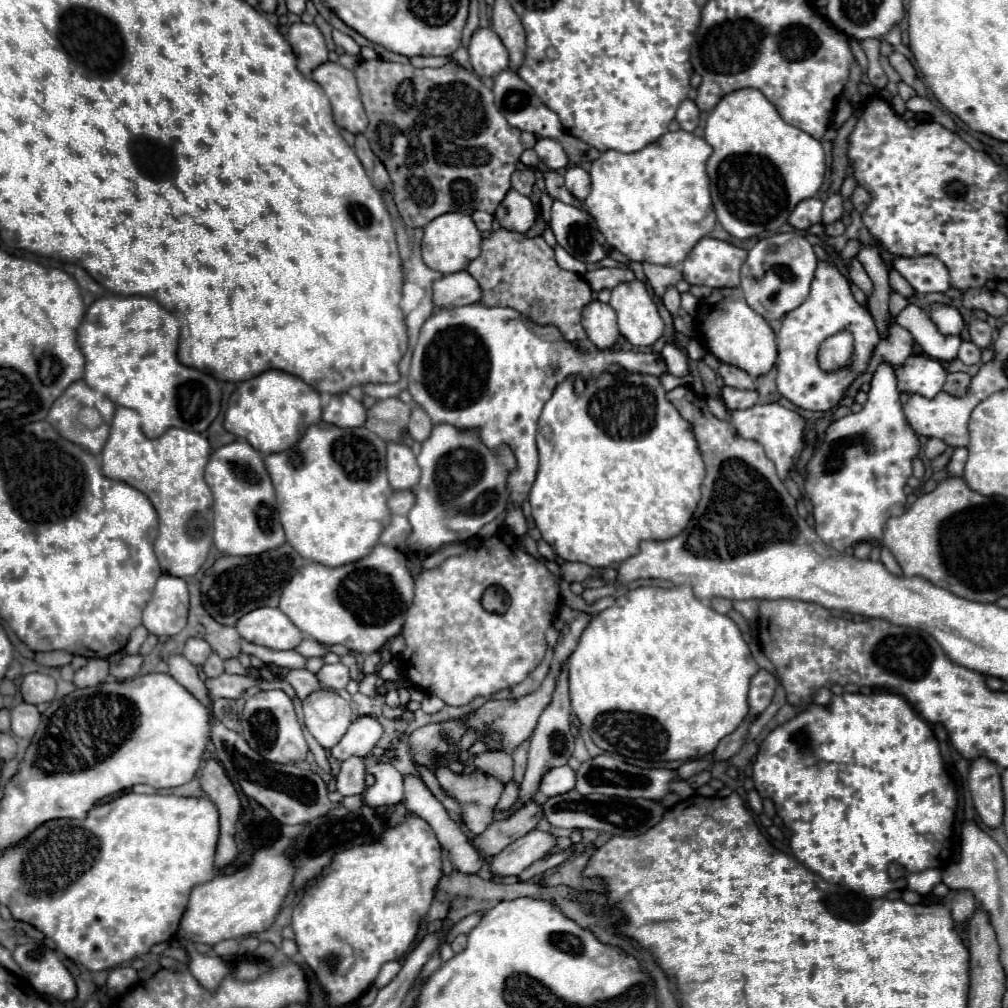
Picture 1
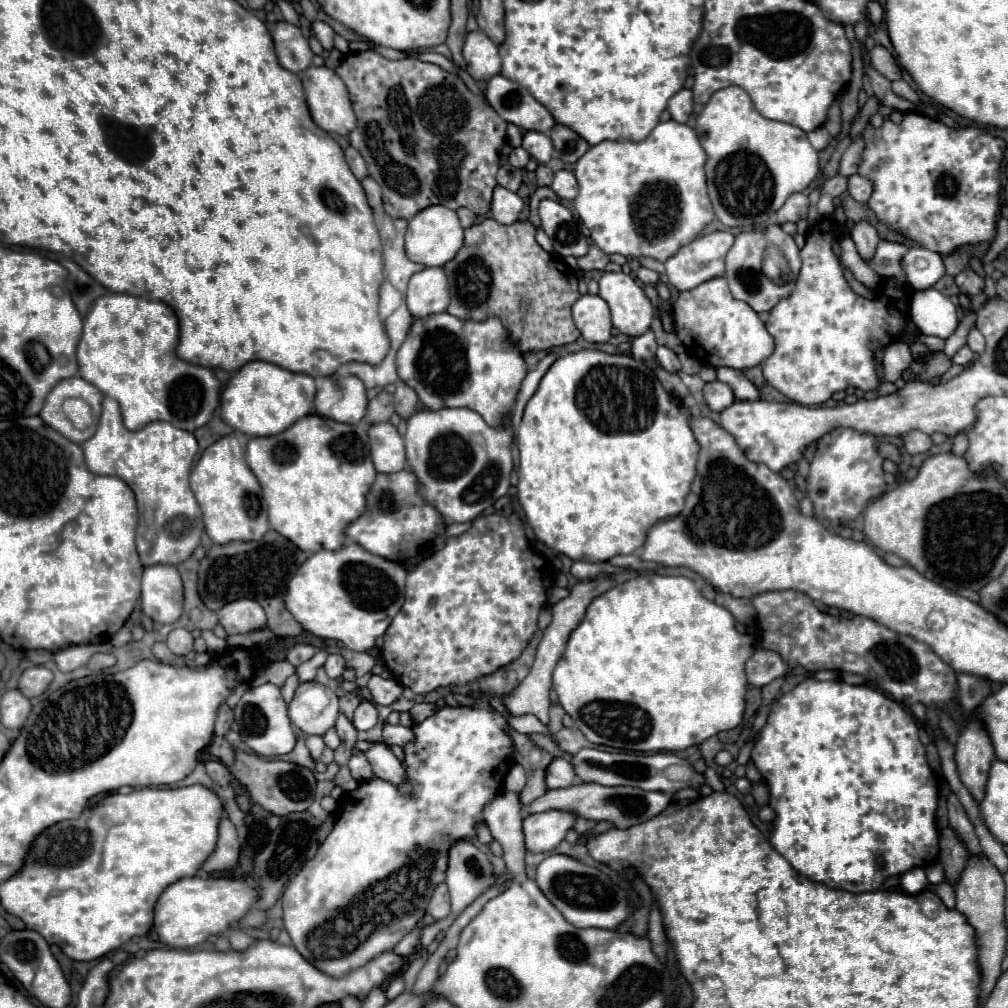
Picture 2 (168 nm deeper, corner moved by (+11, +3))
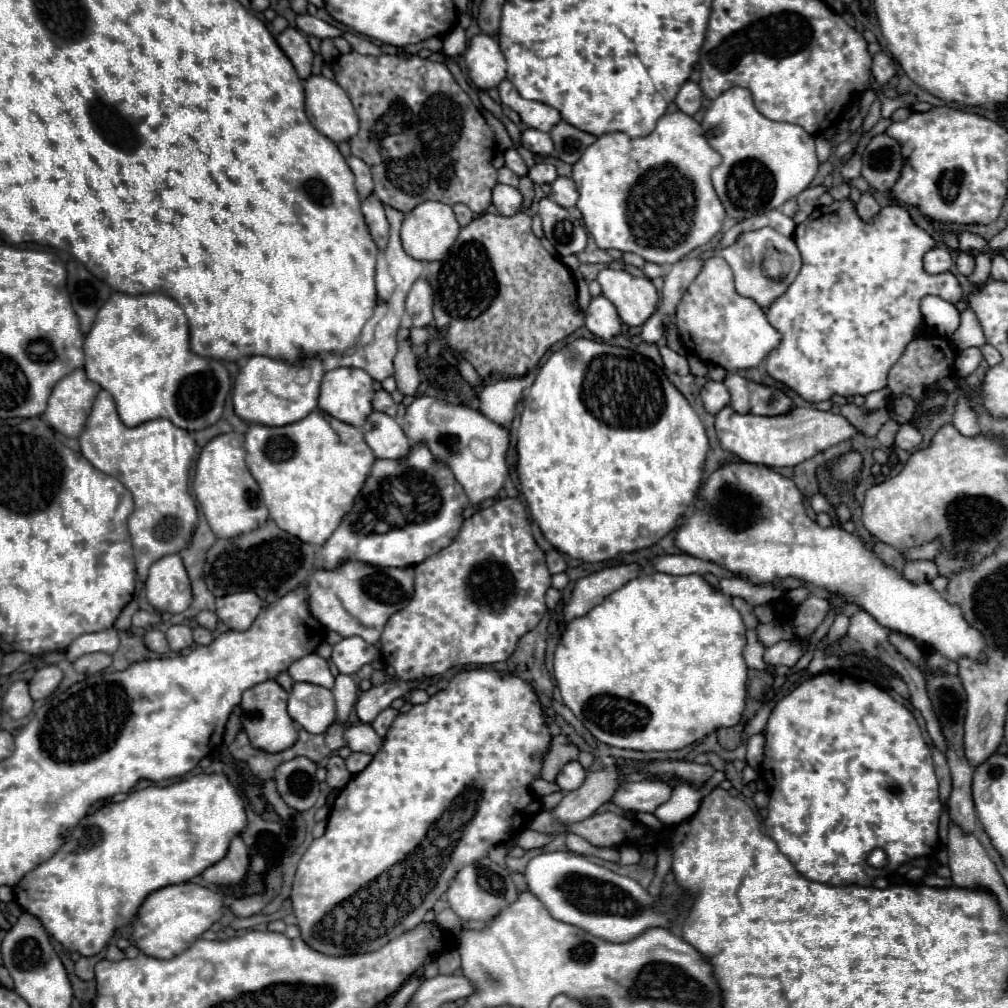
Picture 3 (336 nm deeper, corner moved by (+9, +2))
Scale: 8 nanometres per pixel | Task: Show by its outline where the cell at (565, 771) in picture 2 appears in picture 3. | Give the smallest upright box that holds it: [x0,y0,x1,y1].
[556,762,586,792]

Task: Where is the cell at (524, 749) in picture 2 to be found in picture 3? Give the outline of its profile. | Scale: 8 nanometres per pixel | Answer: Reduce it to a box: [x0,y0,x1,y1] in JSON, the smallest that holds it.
[540,734,580,782]

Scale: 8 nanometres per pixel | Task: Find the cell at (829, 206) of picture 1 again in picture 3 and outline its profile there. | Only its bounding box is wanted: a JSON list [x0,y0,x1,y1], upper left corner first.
[842,152,862,180]

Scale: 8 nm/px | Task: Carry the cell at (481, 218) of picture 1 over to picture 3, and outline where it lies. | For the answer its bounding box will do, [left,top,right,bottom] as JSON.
[452,204,474,226]

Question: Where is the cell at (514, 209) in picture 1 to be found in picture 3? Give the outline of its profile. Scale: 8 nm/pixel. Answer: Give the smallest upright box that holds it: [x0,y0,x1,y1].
[492,184,522,216]

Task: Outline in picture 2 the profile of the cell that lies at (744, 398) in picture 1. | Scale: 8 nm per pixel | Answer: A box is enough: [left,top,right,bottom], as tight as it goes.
[704,381,734,411]

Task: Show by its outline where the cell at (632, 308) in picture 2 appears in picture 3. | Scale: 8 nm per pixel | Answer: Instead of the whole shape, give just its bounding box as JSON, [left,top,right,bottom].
[598,268,658,326]

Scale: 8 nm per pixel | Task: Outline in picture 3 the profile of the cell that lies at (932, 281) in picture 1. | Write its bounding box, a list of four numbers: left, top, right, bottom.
[924,248,952,274]

